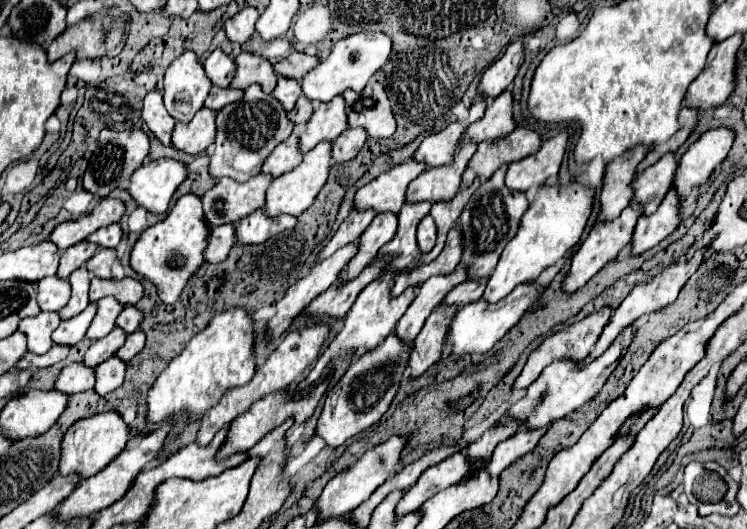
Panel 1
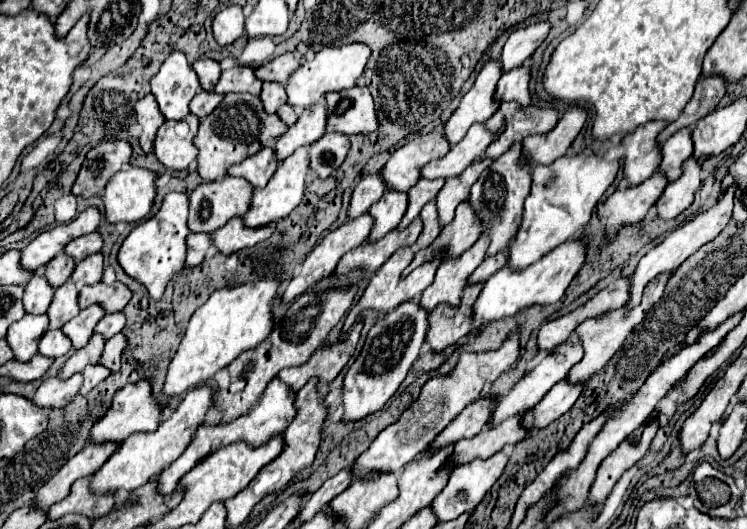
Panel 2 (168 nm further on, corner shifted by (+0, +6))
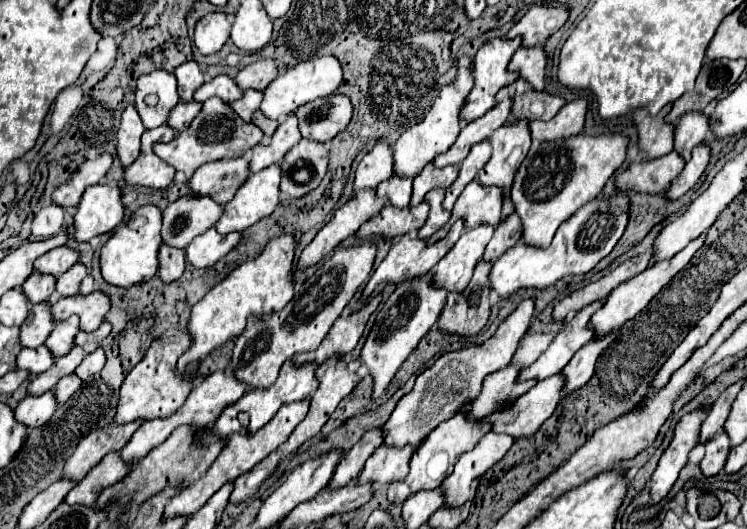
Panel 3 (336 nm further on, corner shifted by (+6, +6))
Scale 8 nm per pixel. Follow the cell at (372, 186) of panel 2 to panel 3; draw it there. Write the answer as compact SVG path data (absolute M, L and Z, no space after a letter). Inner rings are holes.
M378 142L358 164L356 180L354 180L354 194L360 190L374 190L380 182L392 176L392 146Z

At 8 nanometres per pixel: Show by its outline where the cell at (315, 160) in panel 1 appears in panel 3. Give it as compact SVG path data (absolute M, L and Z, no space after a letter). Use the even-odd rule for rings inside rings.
M280 164L252 174L250 180L246 180L246 184L238 190L238 196L224 206L224 214L216 224L218 232L244 232L252 224L270 216L280 204L280 180Z

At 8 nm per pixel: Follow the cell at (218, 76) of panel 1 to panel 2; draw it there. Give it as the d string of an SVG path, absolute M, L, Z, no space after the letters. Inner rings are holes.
M200 58L192 64L192 68L198 74L202 90L212 90L220 78L220 64L216 60L210 60L210 58Z

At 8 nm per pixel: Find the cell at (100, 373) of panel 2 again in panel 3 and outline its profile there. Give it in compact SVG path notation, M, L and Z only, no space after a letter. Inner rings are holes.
M70 374L70 376L64 376L58 384L56 384L56 390L54 390L54 394L56 394L56 400L62 404L62 402L66 402L78 388L82 386L82 380L76 376L76 374Z

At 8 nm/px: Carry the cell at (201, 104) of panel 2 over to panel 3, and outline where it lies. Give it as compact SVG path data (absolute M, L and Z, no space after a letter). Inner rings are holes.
M180 102L172 112L170 112L170 120L168 124L172 128L176 128L176 132L182 132L190 126L190 122L198 116L198 112L202 110L200 102Z

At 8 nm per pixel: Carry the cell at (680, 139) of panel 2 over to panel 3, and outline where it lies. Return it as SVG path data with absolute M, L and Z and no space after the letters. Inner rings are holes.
M694 112L682 116L682 120L674 128L674 150L688 162L694 146L702 144L708 132L708 120L704 114Z

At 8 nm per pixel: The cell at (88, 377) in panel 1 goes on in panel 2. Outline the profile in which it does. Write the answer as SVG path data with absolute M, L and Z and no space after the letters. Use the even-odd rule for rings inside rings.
M74 374L68 380L48 378L40 384L40 388L36 390L32 402L42 410L64 408L78 394L80 386L82 386L82 374Z

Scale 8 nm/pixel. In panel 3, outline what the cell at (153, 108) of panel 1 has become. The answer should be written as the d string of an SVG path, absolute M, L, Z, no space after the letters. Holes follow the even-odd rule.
M128 106L122 114L122 124L118 130L118 158L124 168L128 168L140 154L140 136L144 134L144 124L134 106Z

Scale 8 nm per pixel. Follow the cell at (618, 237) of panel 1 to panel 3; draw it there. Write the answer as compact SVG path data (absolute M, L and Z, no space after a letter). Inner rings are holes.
M670 152L658 160L632 164L626 172L616 176L616 188L620 192L638 192L638 194L660 194L666 192L672 180L682 172L684 160L678 152Z

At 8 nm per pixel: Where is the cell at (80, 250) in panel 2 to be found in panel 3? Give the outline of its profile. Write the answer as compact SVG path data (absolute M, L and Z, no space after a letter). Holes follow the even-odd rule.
M60 246L60 248L54 248L50 252L46 252L44 256L40 256L36 262L34 262L34 270L42 272L42 274L54 274L54 276L60 276L64 274L72 264L76 264L80 260L80 252L78 250L72 250L68 246Z

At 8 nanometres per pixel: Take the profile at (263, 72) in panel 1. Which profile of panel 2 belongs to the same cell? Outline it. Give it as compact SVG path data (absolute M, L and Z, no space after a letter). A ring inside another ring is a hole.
M234 66L230 70L224 70L220 80L214 86L216 94L228 94L228 92L248 92L258 96L262 90L262 80L254 76L254 70L248 66Z

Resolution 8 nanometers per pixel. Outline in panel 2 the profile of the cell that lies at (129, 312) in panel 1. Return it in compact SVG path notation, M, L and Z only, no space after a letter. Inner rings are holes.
M118 312L118 314L108 314L108 316L104 316L104 318L96 324L96 334L104 336L104 340L110 340L110 338L116 336L118 332L122 332L124 324L126 324L126 318L124 318L122 312Z

